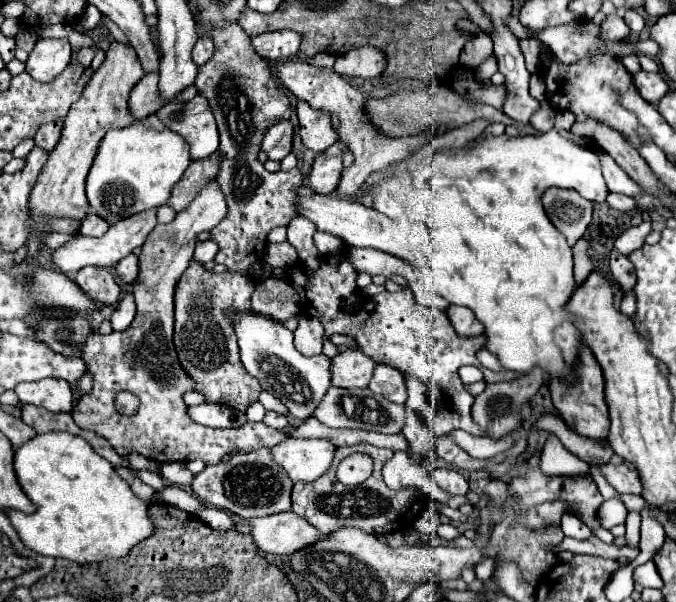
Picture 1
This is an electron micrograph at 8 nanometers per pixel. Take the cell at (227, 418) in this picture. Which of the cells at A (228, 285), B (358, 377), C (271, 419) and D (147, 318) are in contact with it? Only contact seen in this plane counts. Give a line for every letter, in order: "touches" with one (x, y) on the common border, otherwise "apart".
A: touches (225, 404)
B: apart
C: apart
D: touches (210, 426)

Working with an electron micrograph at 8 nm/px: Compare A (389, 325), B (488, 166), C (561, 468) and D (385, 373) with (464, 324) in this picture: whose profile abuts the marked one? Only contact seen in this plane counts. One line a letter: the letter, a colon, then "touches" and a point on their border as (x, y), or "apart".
A: touches (457, 331)
B: touches (473, 314)
C: apart
D: apart

